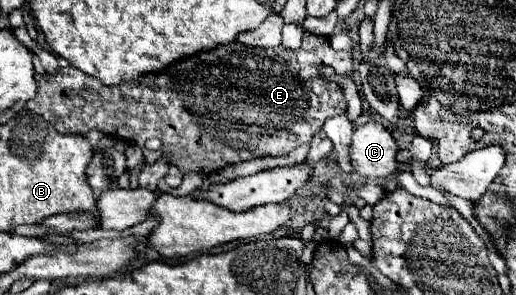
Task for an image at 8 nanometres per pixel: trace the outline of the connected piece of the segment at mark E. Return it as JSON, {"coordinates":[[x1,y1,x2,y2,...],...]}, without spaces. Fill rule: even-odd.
{"coordinates":[[305,31,301,47,295,51,285,49,283,45,273,49,251,49,233,41,217,45,213,51,199,51,197,55,175,61,157,73,141,75,139,81,119,83,117,87,105,87,99,79,93,79,69,65,59,69,55,75,37,75,37,97,27,103,27,109,53,123,59,133,81,131,81,135,85,135,91,129,99,129,107,135,137,143,143,149,147,163,167,159,169,165,175,165,183,175,211,175,227,165,259,157,289,155,295,147,309,143,313,135,323,129,329,117,345,113,347,101,341,87,335,81,325,81,321,77,323,65,331,65,339,75,351,75,353,71,353,59,347,51,335,51,327,37,309,31],[153,137,161,141,157,151,149,151,145,147,145,141]]}

